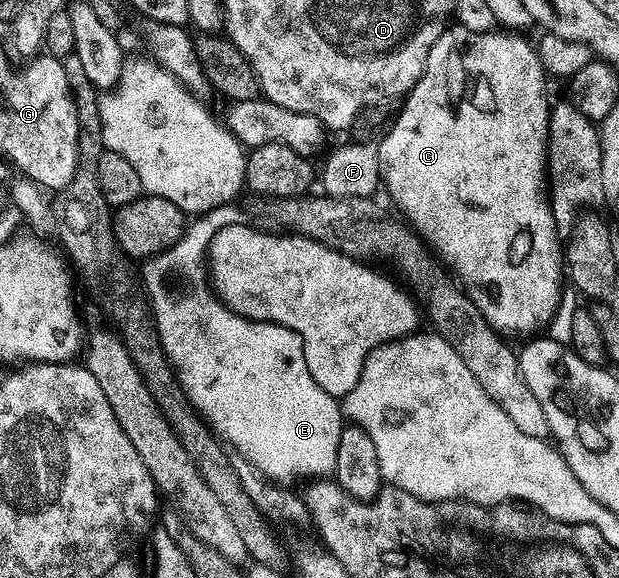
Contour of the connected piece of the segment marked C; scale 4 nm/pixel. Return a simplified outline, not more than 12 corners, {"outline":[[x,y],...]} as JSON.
{"outline":[[451,24],[377,142],[507,338],[564,288],[537,48]]}

